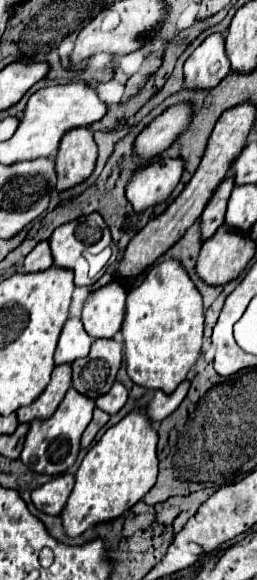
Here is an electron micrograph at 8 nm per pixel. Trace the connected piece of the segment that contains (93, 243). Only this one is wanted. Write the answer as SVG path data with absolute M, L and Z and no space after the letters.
M90 213L90 215L82 215L80 219L74 219L70 223L64 223L60 227L54 229L52 237L48 239L50 243L50 251L52 251L52 257L54 257L54 265L56 267L66 267L66 269L72 269L74 271L74 283L76 285L94 285L100 275L104 271L100 271L94 279L88 277L86 273L86 259L84 259L84 251L90 251L90 253L98 253L102 251L104 247L112 245L112 239L110 239L110 231L104 223L104 219L100 217L100 213Z

